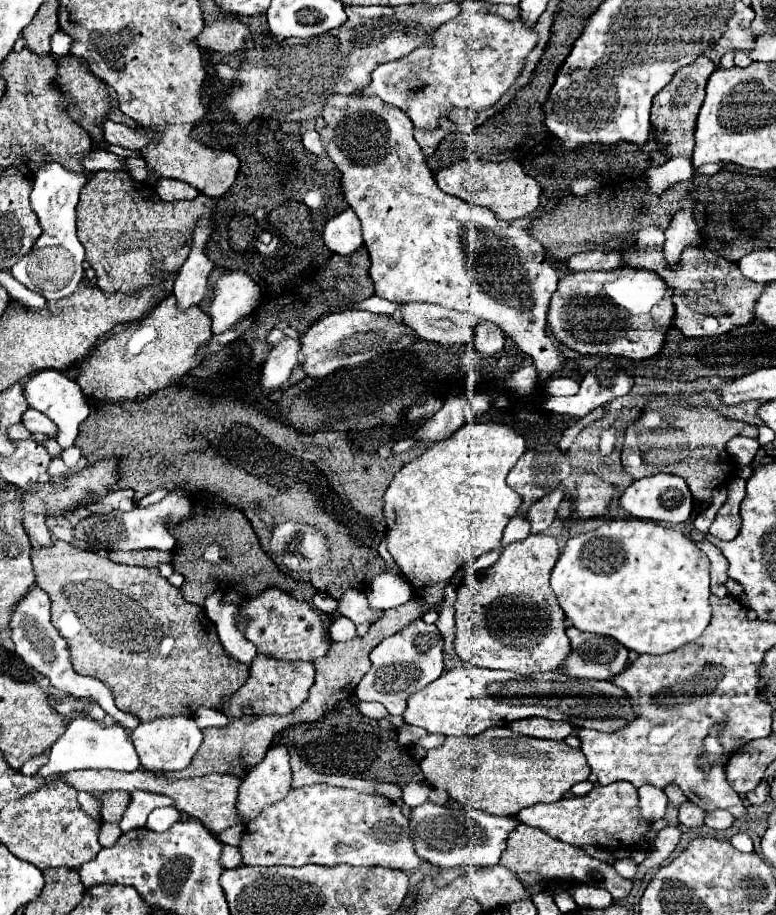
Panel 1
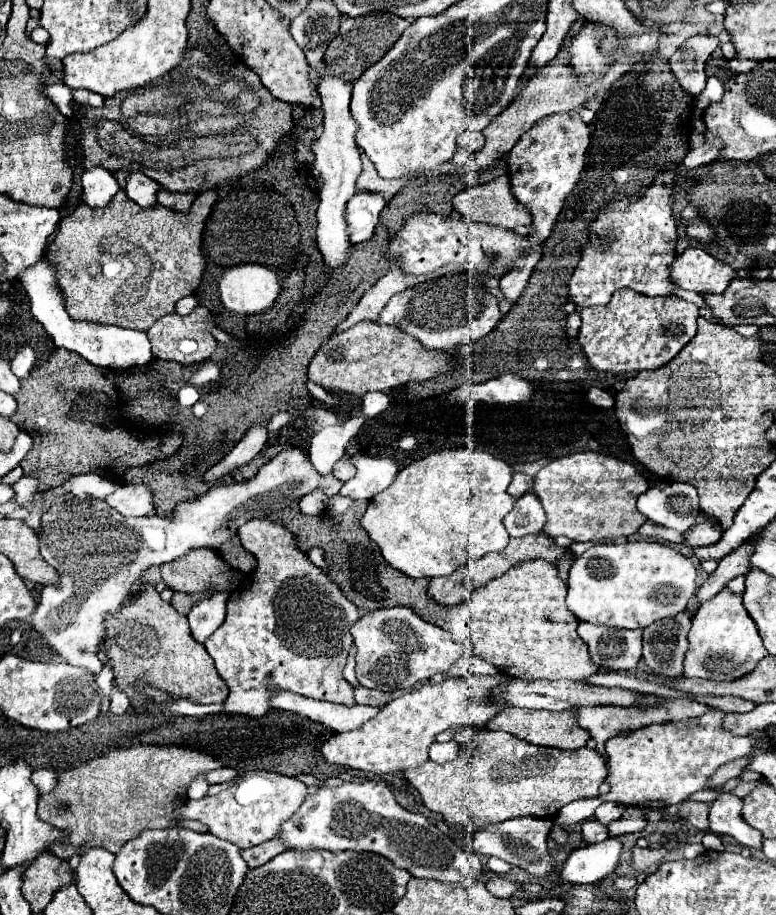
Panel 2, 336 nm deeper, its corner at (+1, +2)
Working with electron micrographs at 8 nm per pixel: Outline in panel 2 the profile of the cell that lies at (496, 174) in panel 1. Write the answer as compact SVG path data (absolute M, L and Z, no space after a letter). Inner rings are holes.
M498 176L498 178L494 178L494 180L486 182L486 184L478 184L478 186L472 186L472 188L466 188L466 190L458 192L452 198L452 208L456 212L460 212L468 220L498 224L498 226L508 228L508 230L514 230L520 224L524 224L524 226L532 224L530 210L524 204L520 204L516 200L516 196L512 194L512 184L510 184L508 176Z

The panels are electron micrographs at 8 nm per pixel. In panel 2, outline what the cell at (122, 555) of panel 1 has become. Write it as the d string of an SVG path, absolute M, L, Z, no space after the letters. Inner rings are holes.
M210 548L190 550L186 556L160 566L162 580L172 590L180 592L206 592L206 590L232 590L230 574L224 560Z

